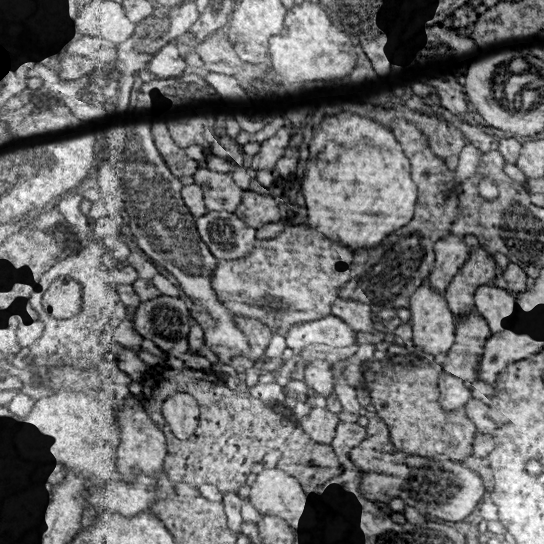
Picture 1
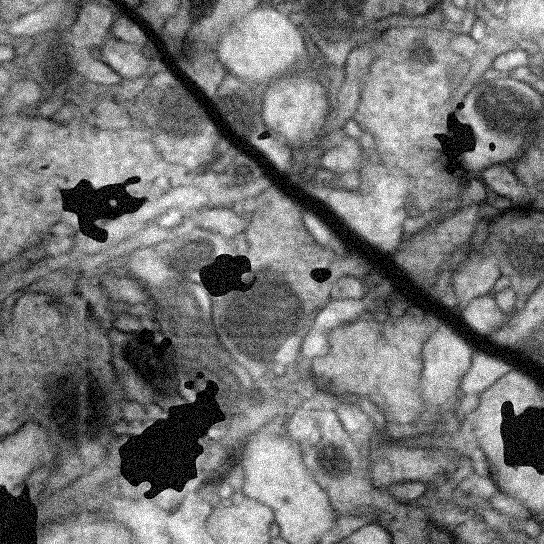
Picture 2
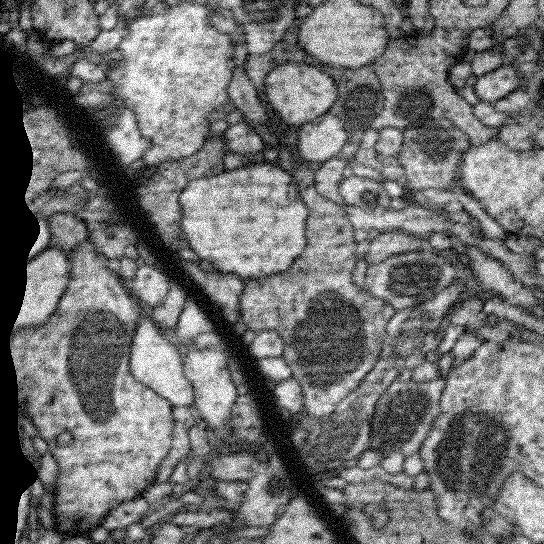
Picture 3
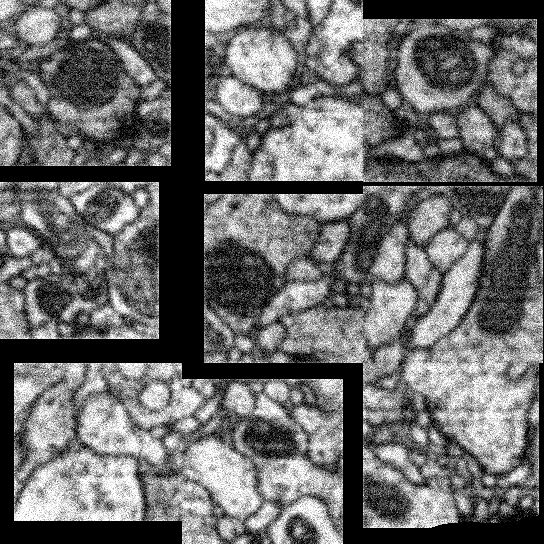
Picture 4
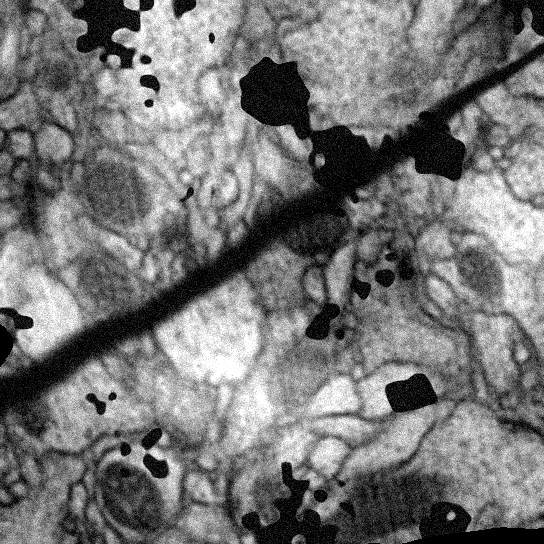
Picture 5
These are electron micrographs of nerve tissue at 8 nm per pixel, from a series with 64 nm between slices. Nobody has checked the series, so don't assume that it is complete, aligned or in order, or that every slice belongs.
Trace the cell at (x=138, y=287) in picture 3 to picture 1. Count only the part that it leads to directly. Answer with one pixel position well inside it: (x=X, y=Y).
(x=499, y=309)

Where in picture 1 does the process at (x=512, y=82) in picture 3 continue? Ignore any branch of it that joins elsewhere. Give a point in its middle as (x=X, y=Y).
(x=167, y=63)

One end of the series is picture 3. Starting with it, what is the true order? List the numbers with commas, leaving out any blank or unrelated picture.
3, 2, 5, 4, 1

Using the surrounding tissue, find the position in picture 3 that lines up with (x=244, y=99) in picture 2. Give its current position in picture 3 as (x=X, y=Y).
(x=351, y=89)

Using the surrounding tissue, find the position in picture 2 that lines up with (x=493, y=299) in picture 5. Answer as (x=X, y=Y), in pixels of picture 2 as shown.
(x=359, y=472)

